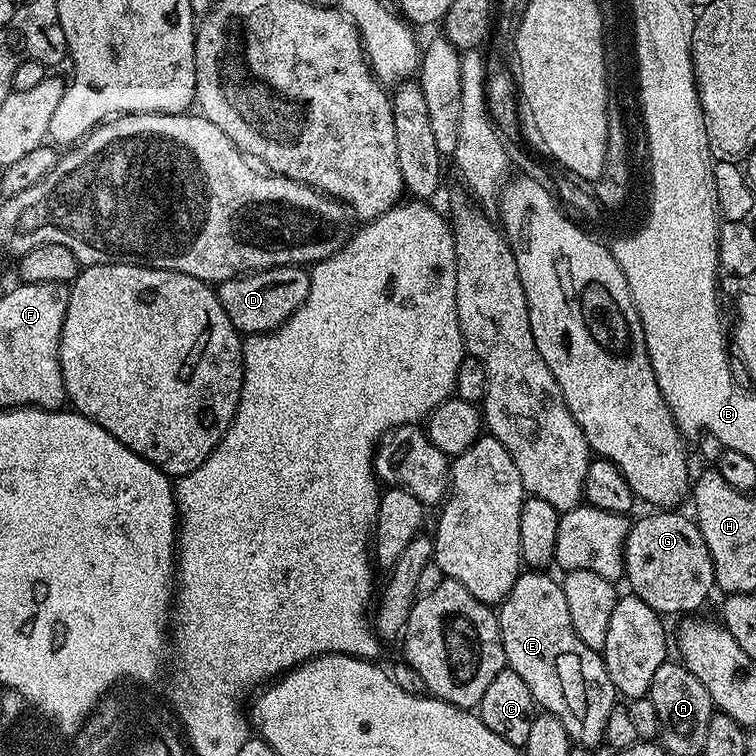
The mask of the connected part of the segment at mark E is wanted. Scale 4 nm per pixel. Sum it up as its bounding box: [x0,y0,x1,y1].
[498,570,618,750]

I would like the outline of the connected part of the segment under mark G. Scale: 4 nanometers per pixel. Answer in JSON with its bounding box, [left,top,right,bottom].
[624,510,716,617]

